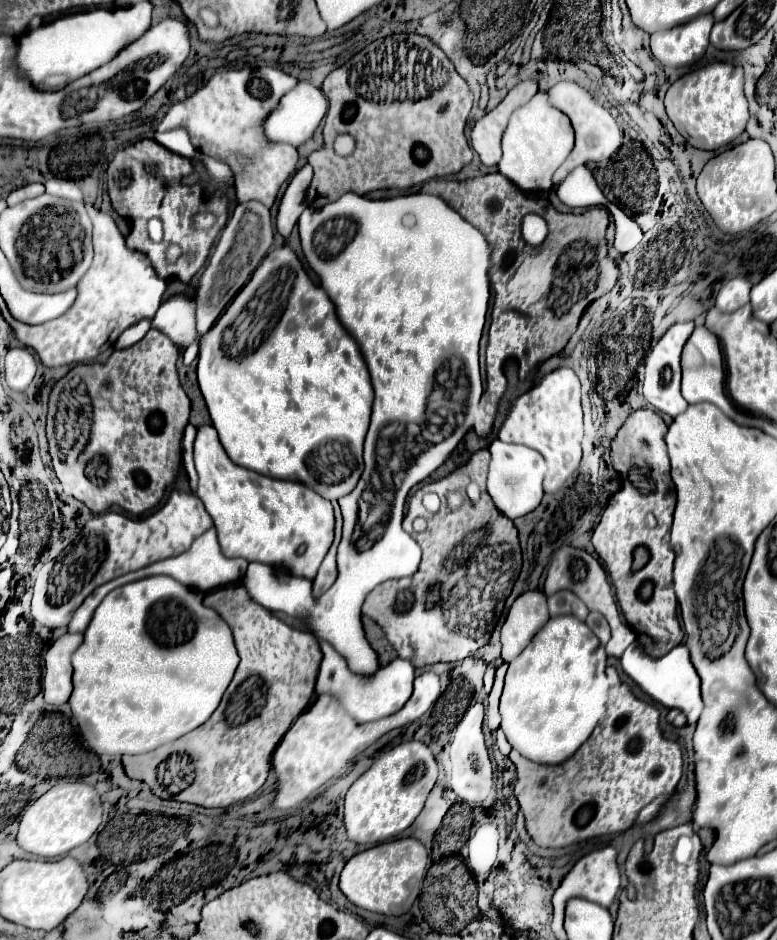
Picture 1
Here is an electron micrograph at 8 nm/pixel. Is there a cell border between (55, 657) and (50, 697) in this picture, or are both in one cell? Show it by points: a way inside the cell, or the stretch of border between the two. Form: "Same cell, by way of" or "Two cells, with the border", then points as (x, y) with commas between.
Same cell, by way of (50, 677)

